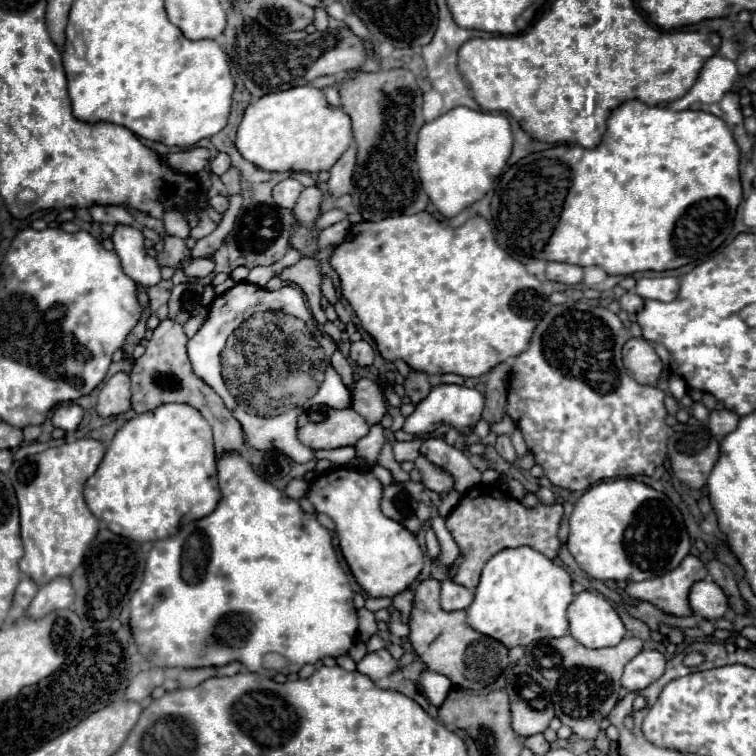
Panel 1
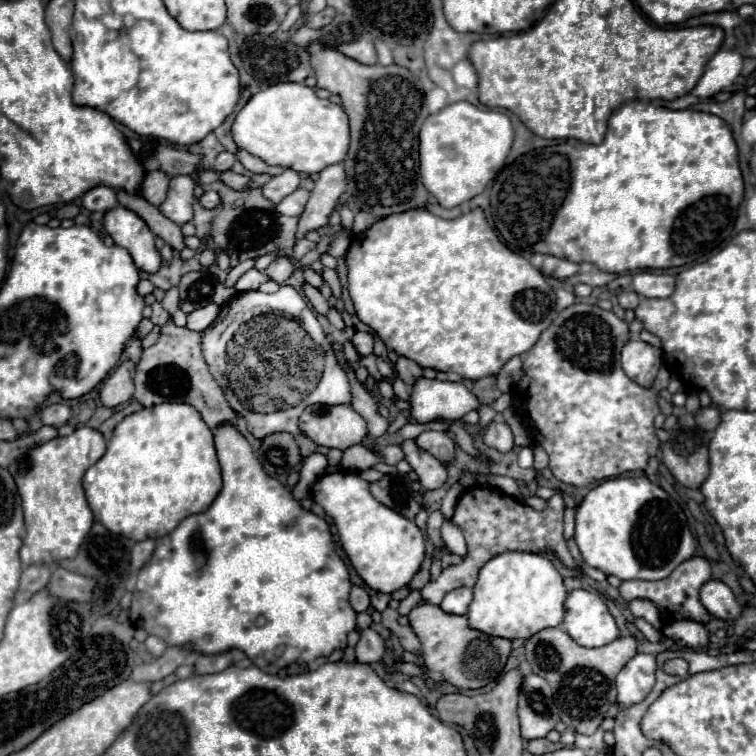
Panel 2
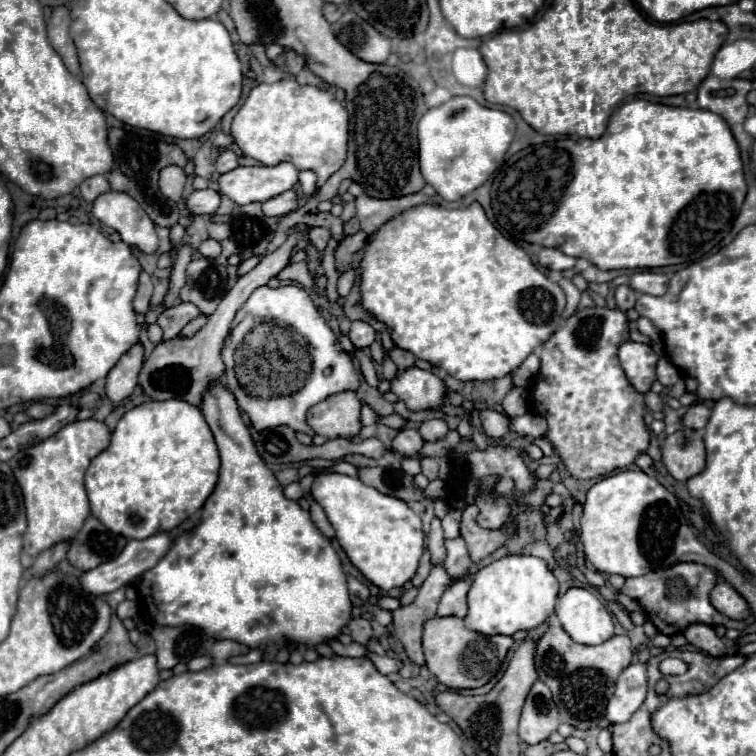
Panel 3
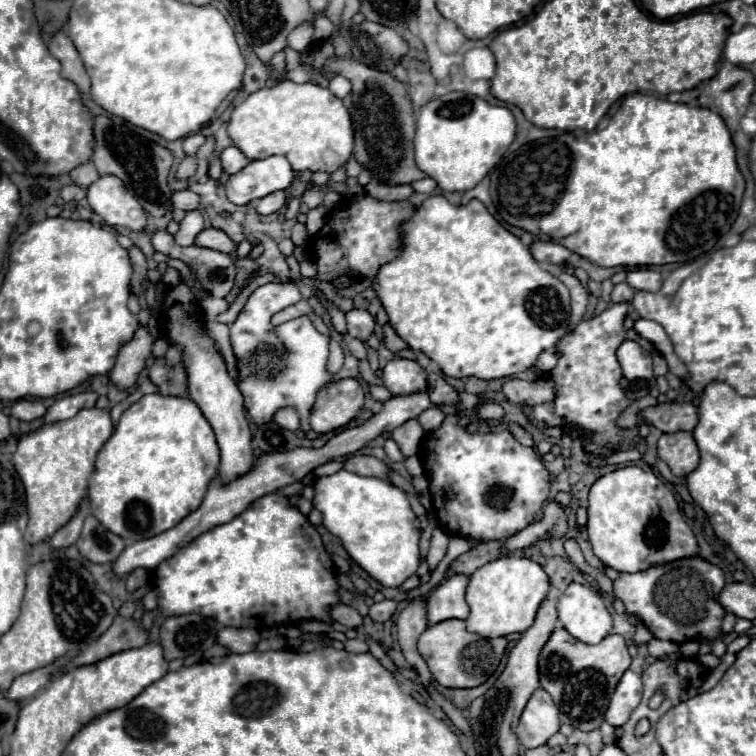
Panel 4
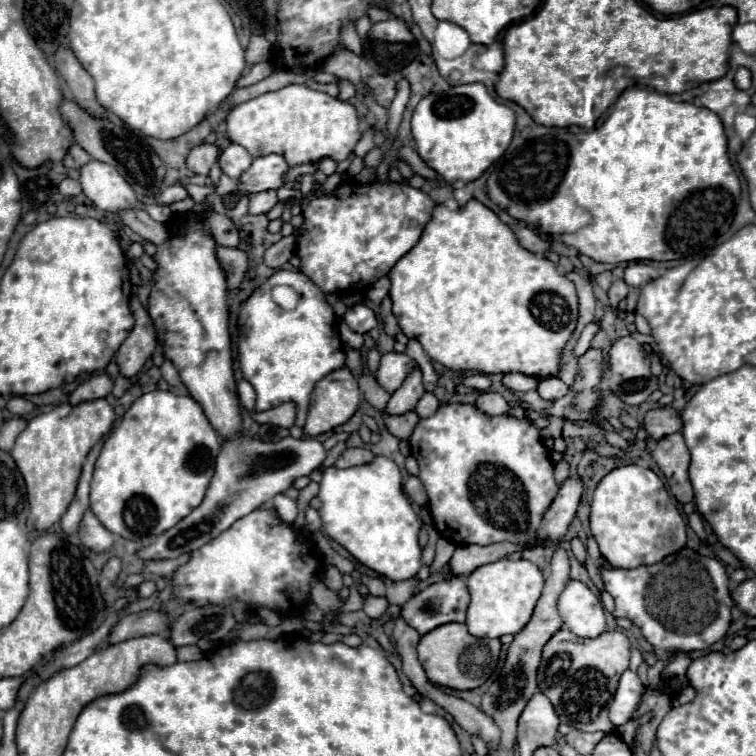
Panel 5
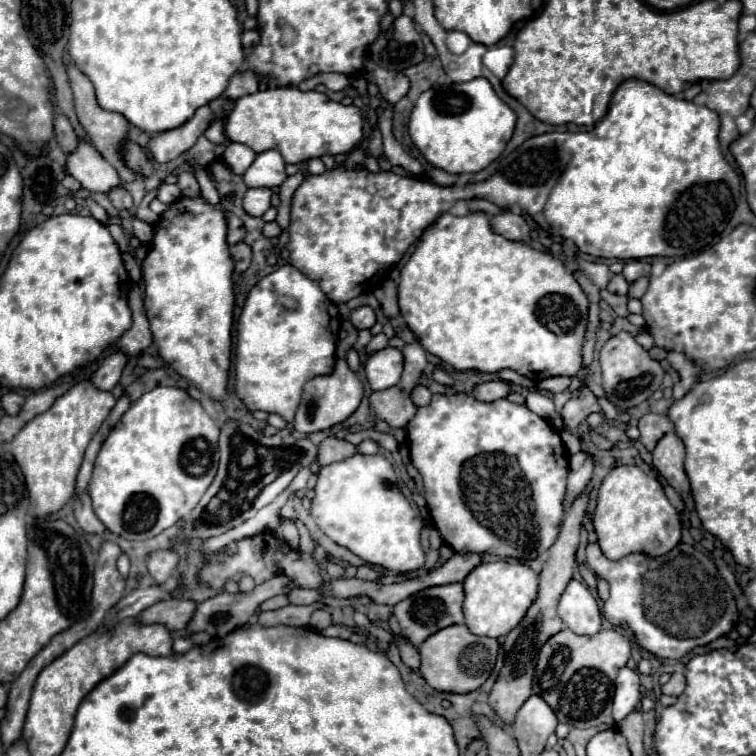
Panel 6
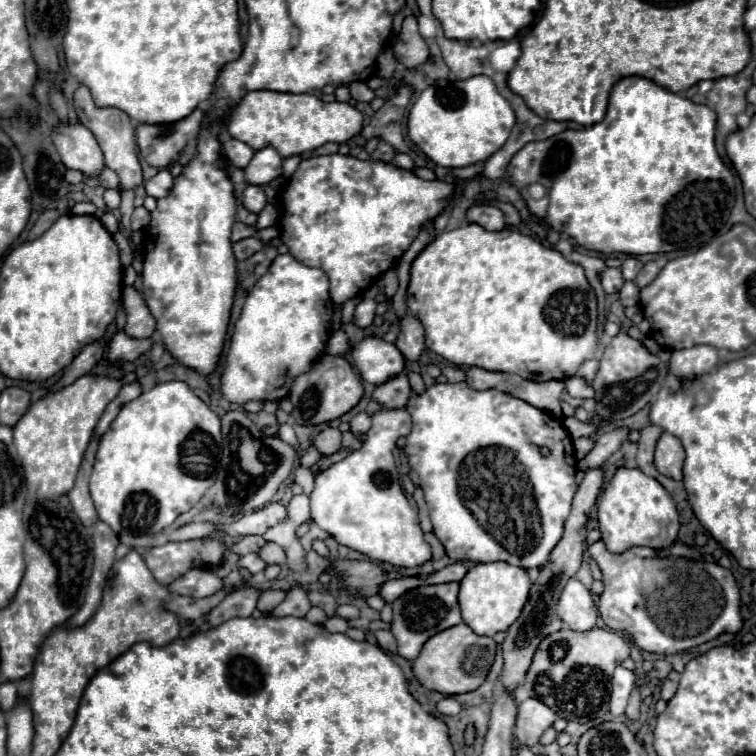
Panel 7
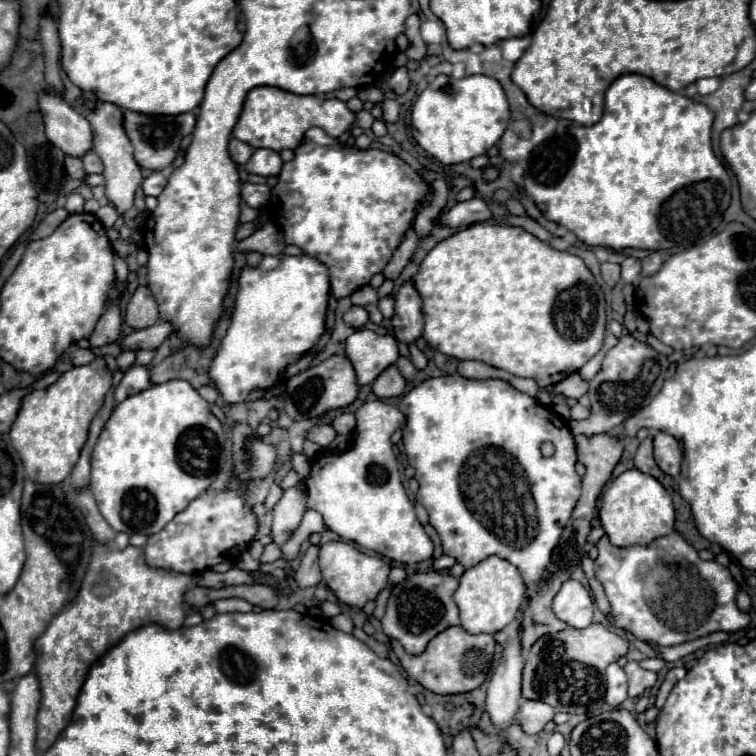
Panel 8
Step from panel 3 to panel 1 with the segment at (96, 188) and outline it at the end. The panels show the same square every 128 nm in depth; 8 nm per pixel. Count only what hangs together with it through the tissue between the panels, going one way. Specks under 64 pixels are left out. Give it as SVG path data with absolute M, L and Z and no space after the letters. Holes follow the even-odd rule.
M94 204L94 206L88 208L88 212L90 212L90 216L92 216L96 222L136 226L134 218L130 216L130 212L128 212L124 206L100 206L100 204Z

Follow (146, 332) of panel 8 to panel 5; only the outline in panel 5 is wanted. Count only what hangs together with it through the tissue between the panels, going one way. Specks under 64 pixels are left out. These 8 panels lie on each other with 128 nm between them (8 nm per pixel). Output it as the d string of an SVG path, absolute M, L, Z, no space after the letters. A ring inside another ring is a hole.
M96 374L96 376L90 376L86 382L82 382L74 394L70 396L70 404L78 404L82 400L96 400L96 398L104 398L112 392L112 386L114 386L114 378L110 374Z

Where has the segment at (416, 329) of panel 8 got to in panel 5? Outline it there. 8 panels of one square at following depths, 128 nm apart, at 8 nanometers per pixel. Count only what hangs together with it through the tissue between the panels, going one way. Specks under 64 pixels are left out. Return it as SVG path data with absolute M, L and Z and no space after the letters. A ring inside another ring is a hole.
M414 368L414 370L406 376L404 384L392 394L386 412L398 416L398 414L404 414L404 412L408 412L408 410L414 410L416 402L422 398L424 392L426 392L426 390L424 390L424 384L422 384L422 370L420 370L420 368Z

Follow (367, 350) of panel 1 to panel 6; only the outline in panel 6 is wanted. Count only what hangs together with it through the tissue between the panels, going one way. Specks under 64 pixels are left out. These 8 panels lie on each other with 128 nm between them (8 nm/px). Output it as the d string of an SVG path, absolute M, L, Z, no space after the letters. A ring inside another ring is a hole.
M360 306L360 308L352 310L348 316L350 316L352 324L354 324L358 330L372 328L374 322L376 322L376 314L374 314L374 310L372 310L370 306Z

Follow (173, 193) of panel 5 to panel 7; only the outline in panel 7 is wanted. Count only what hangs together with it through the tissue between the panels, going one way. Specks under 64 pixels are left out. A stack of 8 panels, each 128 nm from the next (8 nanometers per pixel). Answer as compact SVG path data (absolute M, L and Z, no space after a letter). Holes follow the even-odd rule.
M160 170L146 182L146 194L152 198L164 198L172 190L172 184L174 184L172 174L168 170Z

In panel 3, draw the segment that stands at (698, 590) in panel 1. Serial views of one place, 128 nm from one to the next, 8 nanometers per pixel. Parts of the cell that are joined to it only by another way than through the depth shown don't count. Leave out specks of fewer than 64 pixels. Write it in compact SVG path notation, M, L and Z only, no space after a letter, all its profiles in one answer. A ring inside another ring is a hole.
M718 582L710 594L710 600L720 614L732 620L746 620L752 614L746 600L728 582Z

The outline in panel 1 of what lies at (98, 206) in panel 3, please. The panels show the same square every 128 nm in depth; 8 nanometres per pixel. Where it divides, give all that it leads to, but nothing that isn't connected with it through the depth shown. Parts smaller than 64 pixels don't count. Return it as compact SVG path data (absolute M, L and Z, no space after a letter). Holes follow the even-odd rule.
M118 224L114 228L112 242L114 242L114 250L118 252L118 256L122 260L124 272L136 284L148 288L148 286L154 286L162 280L160 278L160 266L158 266L156 258L152 258L146 252L146 246L144 246L146 238L144 238L140 228Z

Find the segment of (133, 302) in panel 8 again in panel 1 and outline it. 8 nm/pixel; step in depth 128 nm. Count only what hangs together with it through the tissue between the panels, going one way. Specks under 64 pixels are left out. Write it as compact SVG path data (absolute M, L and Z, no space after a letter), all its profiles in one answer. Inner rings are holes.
M118 372L100 390L96 412L108 418L126 410L130 410L130 376L126 372Z

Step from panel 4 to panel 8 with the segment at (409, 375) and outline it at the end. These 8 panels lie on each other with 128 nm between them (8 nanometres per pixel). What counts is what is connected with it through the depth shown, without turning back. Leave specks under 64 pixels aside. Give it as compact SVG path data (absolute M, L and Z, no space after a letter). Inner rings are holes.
M360 328L346 338L346 356L350 358L358 384L372 384L376 376L398 360L394 336L380 336L374 330Z

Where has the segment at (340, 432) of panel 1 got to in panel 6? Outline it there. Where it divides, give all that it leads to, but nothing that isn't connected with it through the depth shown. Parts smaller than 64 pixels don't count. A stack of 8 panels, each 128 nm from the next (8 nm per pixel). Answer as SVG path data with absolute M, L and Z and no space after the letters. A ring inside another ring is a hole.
M338 358L336 364L334 364L334 370L330 374L314 376L312 380L308 380L304 384L302 400L300 400L300 406L296 410L296 418L294 418L294 428L298 432L304 432L304 434L328 430L330 426L346 420L358 408L360 400L362 400L362 382L348 368L346 360Z

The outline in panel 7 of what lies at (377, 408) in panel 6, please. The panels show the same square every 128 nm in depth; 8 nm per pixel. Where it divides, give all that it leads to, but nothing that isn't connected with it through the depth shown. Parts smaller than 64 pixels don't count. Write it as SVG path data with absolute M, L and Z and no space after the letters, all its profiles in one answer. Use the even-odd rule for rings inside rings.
M406 374L394 376L392 380L386 380L384 384L376 386L372 398L382 404L382 408L404 408L406 402L412 396L412 388L408 384Z

